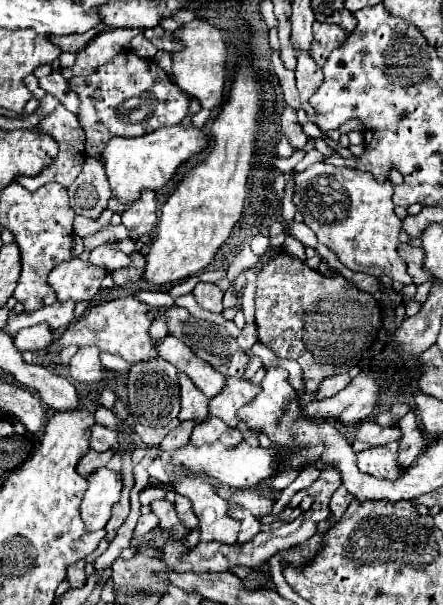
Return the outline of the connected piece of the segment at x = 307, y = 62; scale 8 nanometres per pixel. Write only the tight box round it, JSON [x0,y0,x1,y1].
[295,53,322,121]

